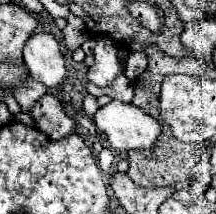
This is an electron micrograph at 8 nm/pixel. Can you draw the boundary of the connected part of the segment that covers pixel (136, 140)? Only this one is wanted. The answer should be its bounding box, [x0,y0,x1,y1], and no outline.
[93,101,161,153]

